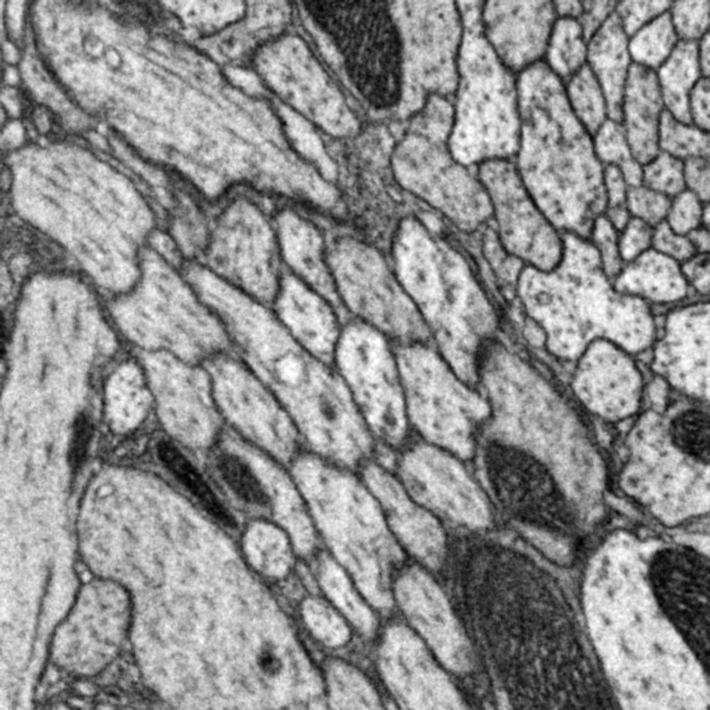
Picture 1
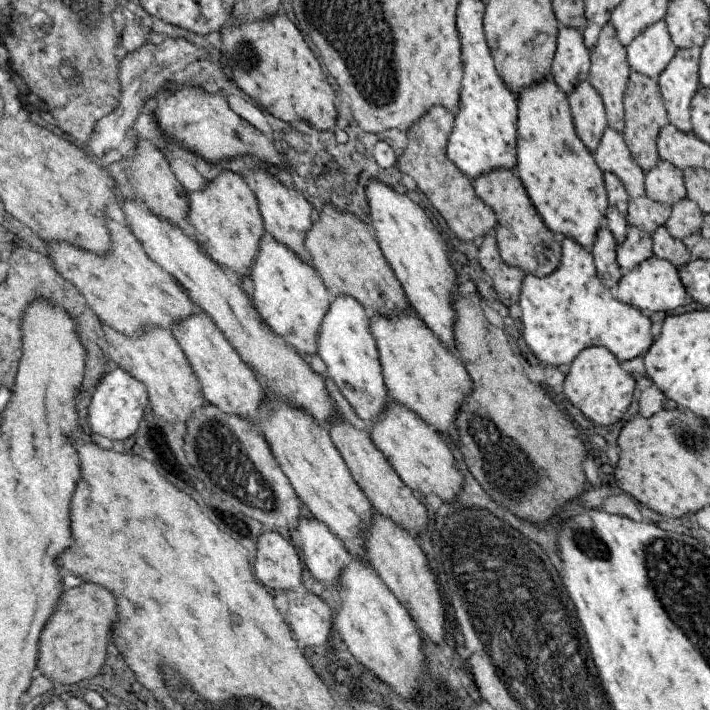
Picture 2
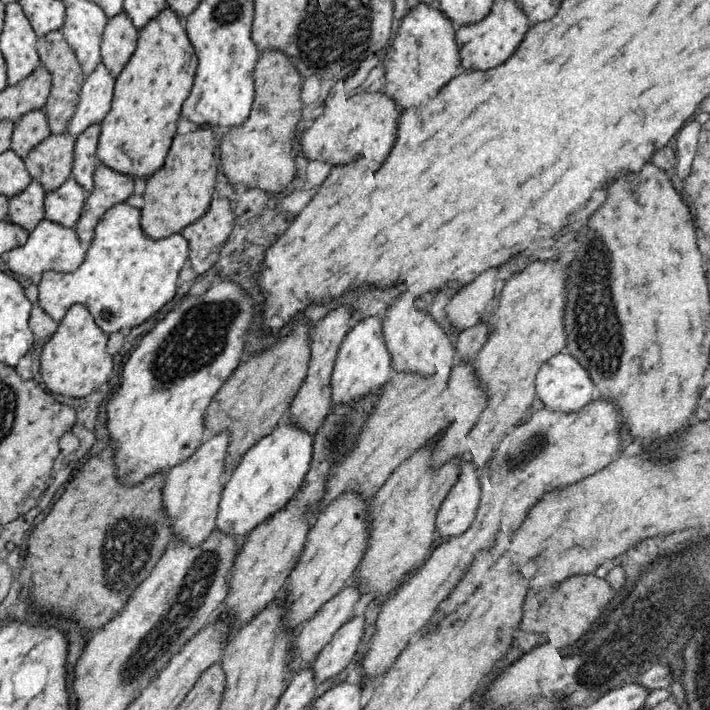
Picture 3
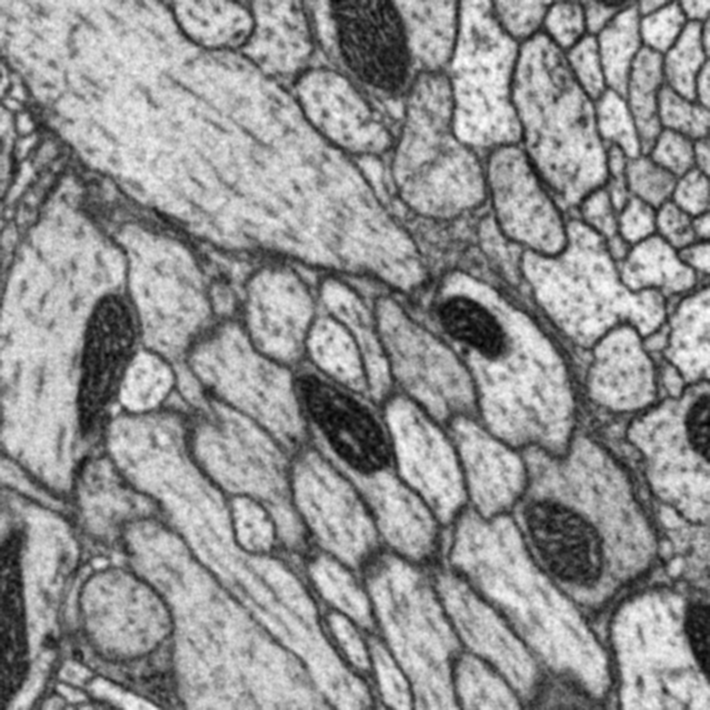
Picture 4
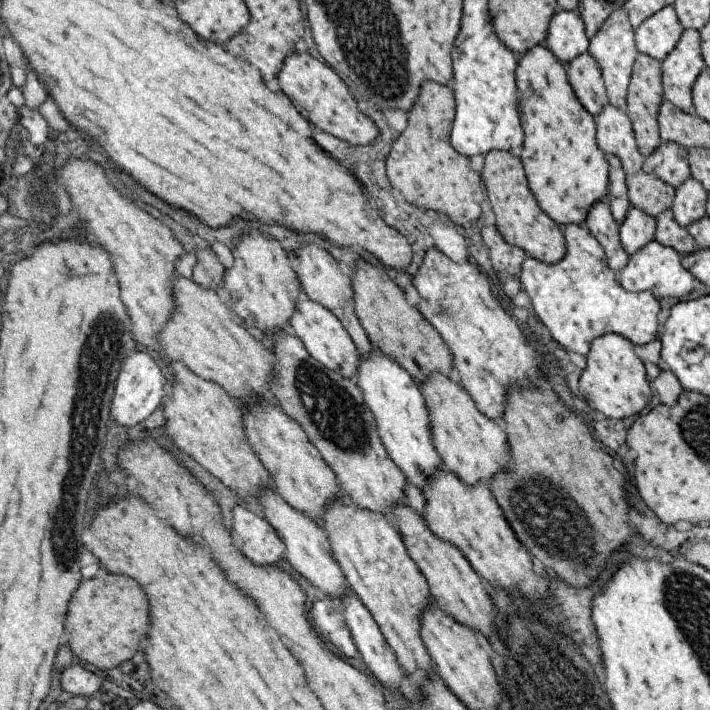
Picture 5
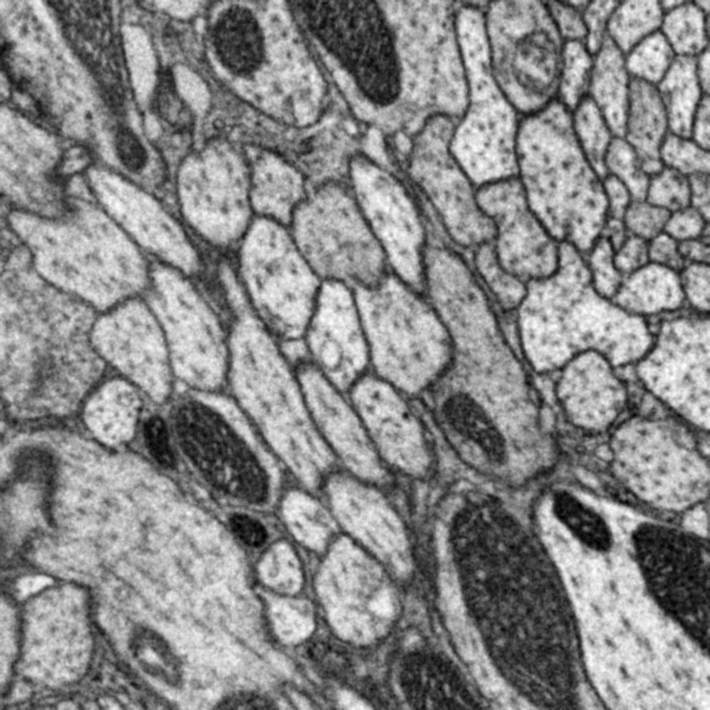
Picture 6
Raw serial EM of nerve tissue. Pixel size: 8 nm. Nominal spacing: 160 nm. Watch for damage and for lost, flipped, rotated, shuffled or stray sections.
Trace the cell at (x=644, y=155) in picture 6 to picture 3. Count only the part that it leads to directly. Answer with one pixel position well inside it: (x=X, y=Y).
(x=54, y=53)

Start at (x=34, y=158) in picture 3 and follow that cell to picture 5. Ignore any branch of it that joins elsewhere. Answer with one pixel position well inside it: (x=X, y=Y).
(x=648, y=193)

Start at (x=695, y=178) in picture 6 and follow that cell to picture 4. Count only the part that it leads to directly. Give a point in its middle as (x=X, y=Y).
(x=709, y=160)

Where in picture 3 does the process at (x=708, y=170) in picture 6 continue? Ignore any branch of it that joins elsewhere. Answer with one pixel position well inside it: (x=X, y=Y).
(x=10, y=104)

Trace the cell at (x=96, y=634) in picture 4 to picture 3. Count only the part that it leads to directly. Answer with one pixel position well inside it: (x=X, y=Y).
(x=560, y=622)

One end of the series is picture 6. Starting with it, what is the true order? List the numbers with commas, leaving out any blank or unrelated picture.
6, 2, 1, 5, 4, 3

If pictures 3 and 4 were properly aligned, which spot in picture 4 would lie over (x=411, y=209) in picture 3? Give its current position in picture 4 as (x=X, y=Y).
(x=302, y=199)

